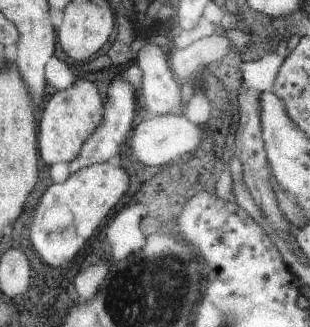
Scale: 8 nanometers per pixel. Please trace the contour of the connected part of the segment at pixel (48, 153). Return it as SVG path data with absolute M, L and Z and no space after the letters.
M76 79L67 89L57 91L46 98L38 113L39 153L47 165L69 163L78 156L83 142L92 135L102 122L104 103L93 83Z

